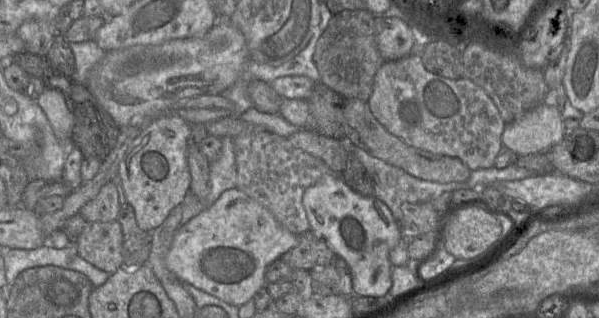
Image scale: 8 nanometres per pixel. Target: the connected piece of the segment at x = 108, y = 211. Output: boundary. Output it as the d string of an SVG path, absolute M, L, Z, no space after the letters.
M113 182L106 183L98 194L83 205L79 214L88 223L116 221L120 212L118 190Z

